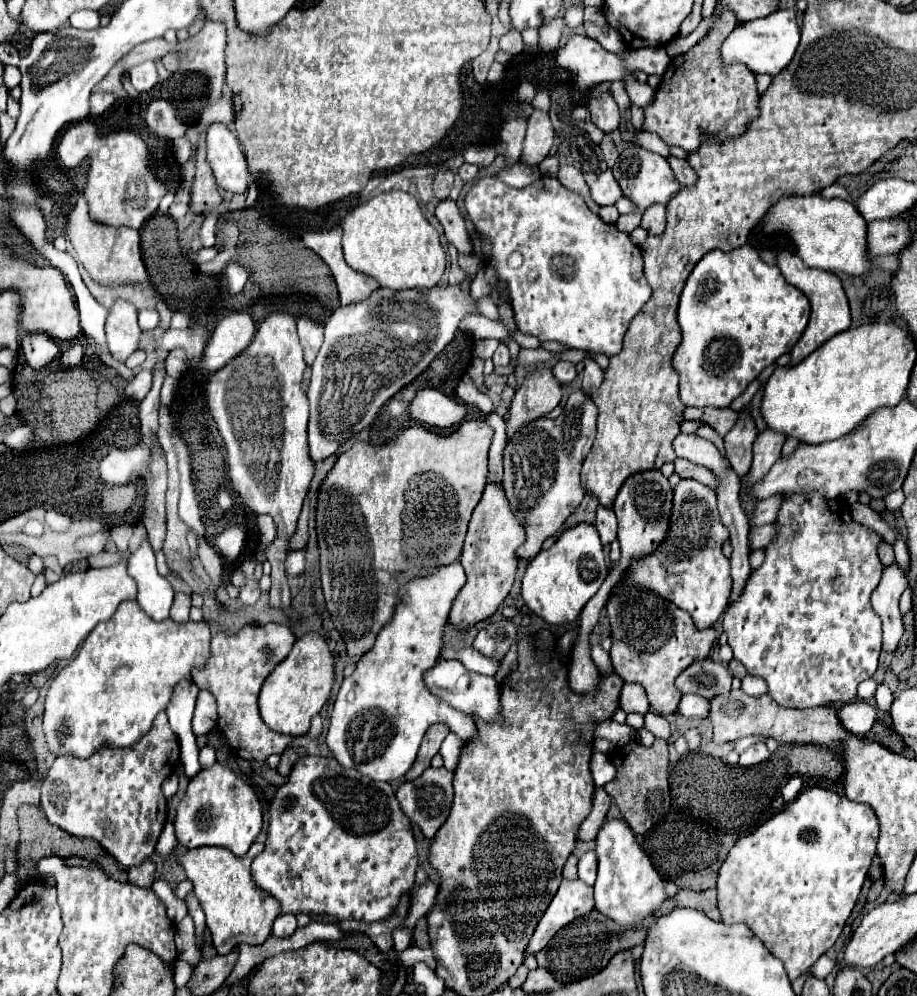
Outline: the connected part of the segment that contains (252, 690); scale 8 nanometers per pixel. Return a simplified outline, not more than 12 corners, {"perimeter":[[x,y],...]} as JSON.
{"perimeter":[[284,624],[218,632],[192,670],[218,702],[218,728],[242,760],[282,754],[258,692],[286,658]]}

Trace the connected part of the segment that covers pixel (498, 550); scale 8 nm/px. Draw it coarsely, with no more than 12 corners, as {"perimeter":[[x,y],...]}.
{"perimeter":[[488,480],[460,556],[468,582],[450,624],[494,616],[526,532]]}

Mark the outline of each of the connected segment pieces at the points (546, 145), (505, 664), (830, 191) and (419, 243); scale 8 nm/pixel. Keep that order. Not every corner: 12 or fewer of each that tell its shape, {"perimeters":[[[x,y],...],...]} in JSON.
{"perimeters":[[[534,110],[520,162],[530,168],[548,156],[554,128]],[[517,645],[510,648],[501,662],[496,680],[502,682],[504,676],[514,668],[518,658]],[[838,182],[824,188],[824,198],[842,198],[850,200],[846,192]],[[408,192],[344,218],[346,264],[384,288],[434,288],[438,232]]]}

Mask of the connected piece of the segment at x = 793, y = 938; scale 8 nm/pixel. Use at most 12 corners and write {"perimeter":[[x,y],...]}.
{"perimeter":[[820,786],[722,862],[720,922],[788,978],[842,934],[876,854],[868,804]]}

